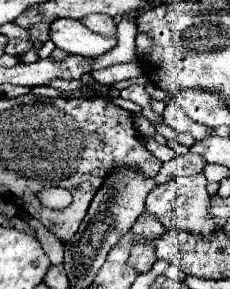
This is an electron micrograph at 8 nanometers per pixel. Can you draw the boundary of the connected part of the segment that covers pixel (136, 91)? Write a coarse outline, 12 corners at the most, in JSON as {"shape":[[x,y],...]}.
{"shape":[[130,85],[124,89],[124,99],[148,109],[150,95],[144,85]]}

